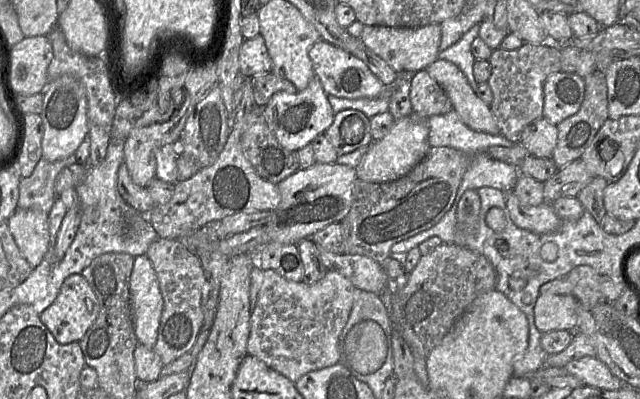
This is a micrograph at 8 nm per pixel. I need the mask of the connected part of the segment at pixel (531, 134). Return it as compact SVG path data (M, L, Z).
M542 117L523 129L519 142L526 148L528 155L552 158L557 140L557 126Z

